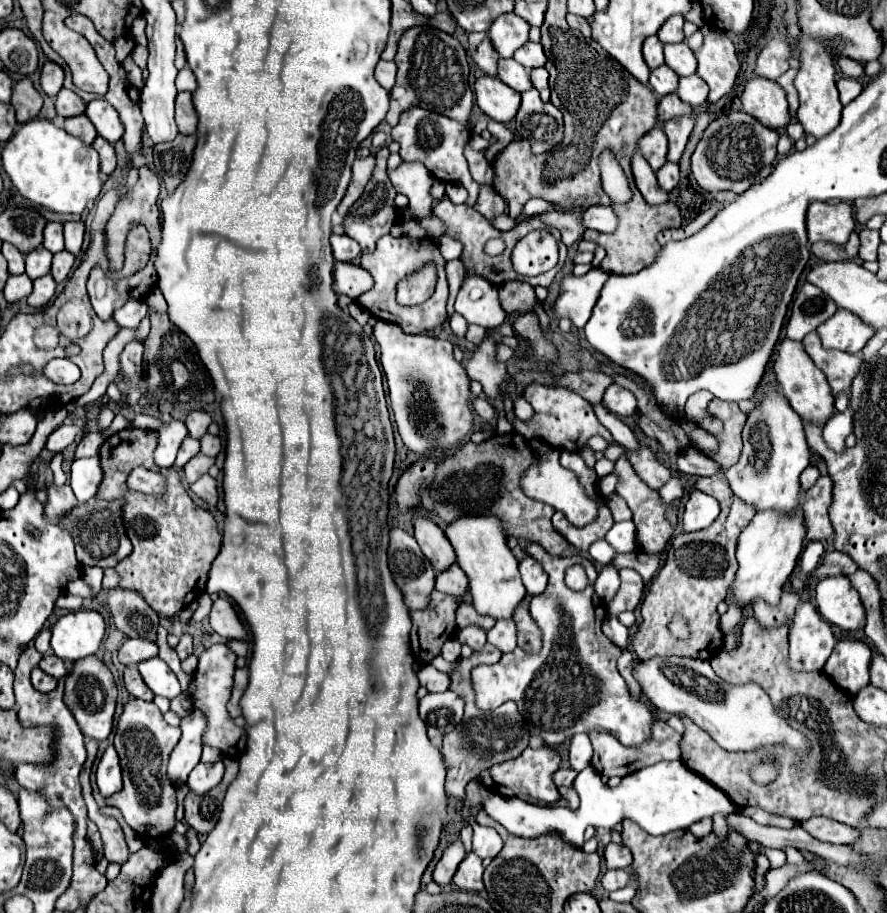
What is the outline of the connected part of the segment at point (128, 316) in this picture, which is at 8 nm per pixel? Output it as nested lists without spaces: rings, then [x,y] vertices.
[[[127,301],[119,311],[115,311],[115,321],[121,327],[127,329],[137,329],[141,319],[147,315],[147,305],[143,301]]]

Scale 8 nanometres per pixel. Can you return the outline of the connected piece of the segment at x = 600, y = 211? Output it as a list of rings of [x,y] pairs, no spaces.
[[[589,207],[583,213],[583,225],[585,229],[595,229],[603,233],[613,233],[617,229],[617,217],[611,207]]]

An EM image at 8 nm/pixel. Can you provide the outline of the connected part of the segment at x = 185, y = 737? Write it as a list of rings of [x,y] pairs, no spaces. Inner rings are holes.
[[[195,709],[187,719],[181,721],[181,739],[177,747],[171,753],[167,775],[173,785],[181,785],[187,781],[191,769],[201,759],[201,747],[203,747],[203,733],[207,731],[207,717],[203,711]]]

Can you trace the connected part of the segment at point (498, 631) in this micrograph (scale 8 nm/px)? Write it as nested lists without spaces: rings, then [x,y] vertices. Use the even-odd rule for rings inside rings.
[[[497,621],[487,633],[487,641],[503,653],[511,653],[517,647],[517,629],[513,621]]]

